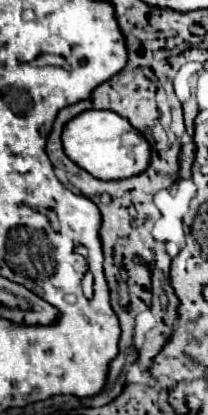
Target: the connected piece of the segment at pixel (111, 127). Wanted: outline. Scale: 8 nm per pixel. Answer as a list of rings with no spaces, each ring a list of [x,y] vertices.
[[[86,110],[66,122],[62,130],[62,146],[66,156],[82,170],[100,180],[122,180],[136,176],[148,168],[150,146],[144,138],[138,144],[128,144],[128,138],[136,134],[132,124],[112,110]]]

